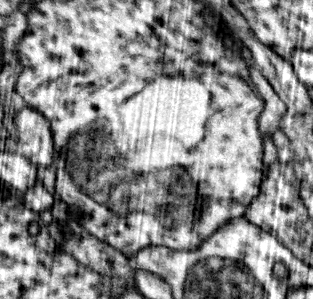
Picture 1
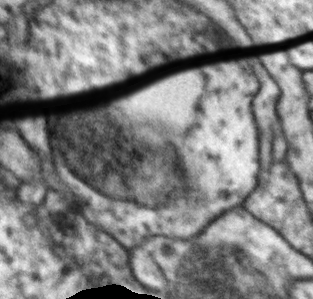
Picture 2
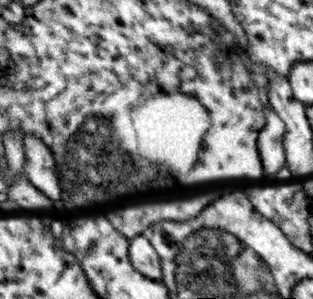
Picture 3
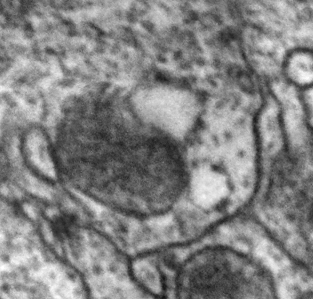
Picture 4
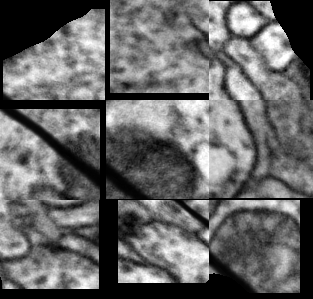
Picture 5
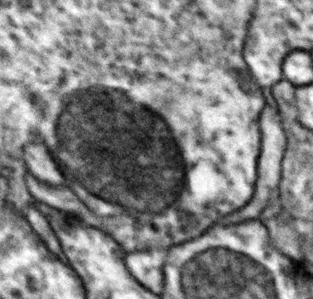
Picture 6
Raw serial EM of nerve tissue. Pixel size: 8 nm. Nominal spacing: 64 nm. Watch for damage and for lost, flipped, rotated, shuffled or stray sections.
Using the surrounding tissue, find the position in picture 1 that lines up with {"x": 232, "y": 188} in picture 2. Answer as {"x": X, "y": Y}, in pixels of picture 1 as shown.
{"x": 234, "y": 196}

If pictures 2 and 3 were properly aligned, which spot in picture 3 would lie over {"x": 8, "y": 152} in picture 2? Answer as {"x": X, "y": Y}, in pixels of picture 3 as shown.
{"x": 16, "y": 191}

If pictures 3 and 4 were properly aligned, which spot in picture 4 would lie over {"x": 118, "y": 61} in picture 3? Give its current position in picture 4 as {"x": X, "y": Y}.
{"x": 117, "y": 53}

